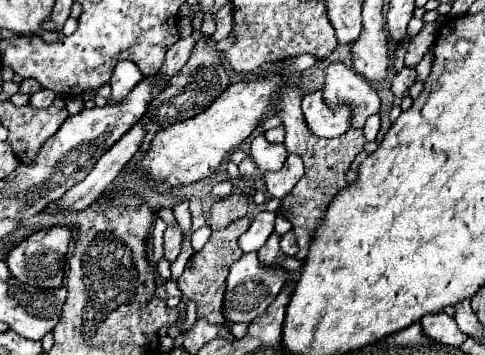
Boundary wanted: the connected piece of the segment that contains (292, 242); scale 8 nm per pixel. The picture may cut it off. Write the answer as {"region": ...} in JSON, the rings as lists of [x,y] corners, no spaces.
{"region":[[[292,231],[286,233],[286,235],[282,235],[282,239],[280,239],[280,249],[282,249],[282,253],[286,253],[286,255],[294,255],[294,253],[298,251],[298,245],[296,245],[296,239],[294,239],[294,233],[292,233]]]}

